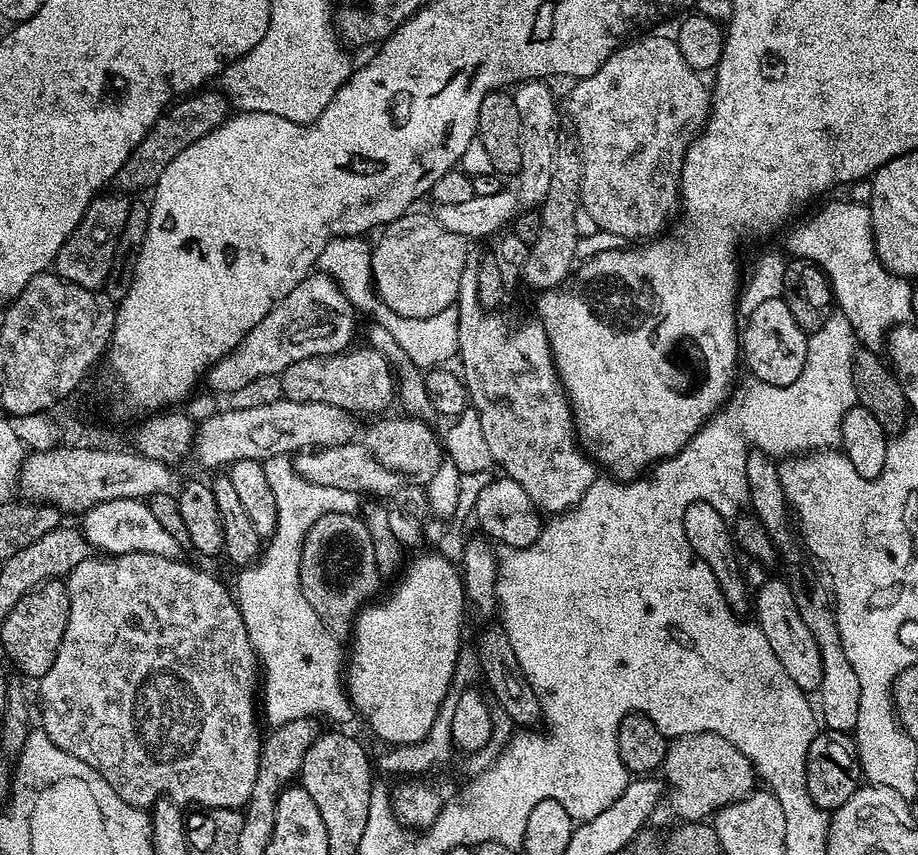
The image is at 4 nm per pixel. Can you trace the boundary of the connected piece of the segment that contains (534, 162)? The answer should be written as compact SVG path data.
M525 80L517 83L512 92L514 106L518 106L520 145L522 146L522 166L518 173L518 181L520 180L518 200L528 210L540 206L546 198L554 173L556 156L562 152L562 146L560 146L562 112L558 107L558 100L556 104L555 94L546 85L544 80Z

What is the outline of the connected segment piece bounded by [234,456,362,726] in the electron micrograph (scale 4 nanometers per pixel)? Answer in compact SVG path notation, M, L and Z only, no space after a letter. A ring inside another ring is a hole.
M275 456L263 461L266 470L266 482L270 482L270 490L274 490L274 506L278 506L278 522L272 536L267 537L262 551L255 561L239 569L240 577L234 584L234 599L240 608L242 622L246 626L246 634L250 638L252 648L258 657L262 669L262 716L275 726L294 722L298 718L321 718L329 716L332 720L348 720L354 716L354 709L342 685L342 652L337 637L325 628L314 614L314 606L306 602L300 585L300 563L302 562L302 546L310 526L331 512L347 512L361 507L361 493L350 490L334 490L334 486L318 486L318 482L310 482L296 472L295 463L288 456Z

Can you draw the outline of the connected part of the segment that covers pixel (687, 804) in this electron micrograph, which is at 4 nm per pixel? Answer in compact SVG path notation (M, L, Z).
M699 732L673 739L662 765L663 779L676 788L672 808L681 821L703 821L727 804L746 798L757 787L756 767L726 738L713 732Z

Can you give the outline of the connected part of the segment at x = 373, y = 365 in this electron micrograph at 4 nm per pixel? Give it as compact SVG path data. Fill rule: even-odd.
M374 346L349 347L333 356L311 356L294 362L281 372L280 391L283 399L294 402L322 402L338 406L346 413L380 412L388 408L398 396L396 377L388 359Z

